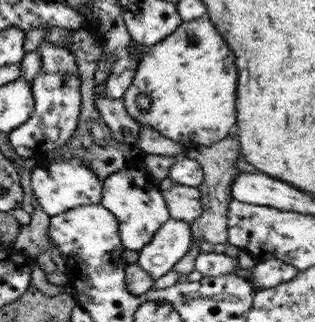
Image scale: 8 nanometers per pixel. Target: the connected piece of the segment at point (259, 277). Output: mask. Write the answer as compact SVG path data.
M277 259L258 261L248 272L249 279L246 280L250 281L258 292L293 280L299 274L294 266Z

